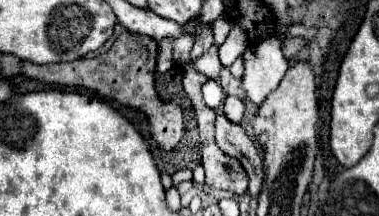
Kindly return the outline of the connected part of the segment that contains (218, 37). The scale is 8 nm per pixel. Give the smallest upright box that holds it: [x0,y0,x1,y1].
[212,16,230,46]

